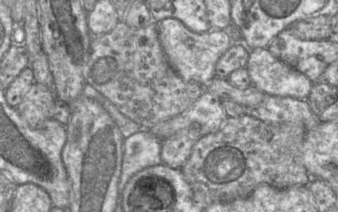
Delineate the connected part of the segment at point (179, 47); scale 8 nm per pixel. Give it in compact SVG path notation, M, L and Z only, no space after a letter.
M172 17L160 21L157 24L157 29L169 65L185 81L198 84L207 84L215 77L217 61L233 44L232 38L226 30L195 33L180 20Z

